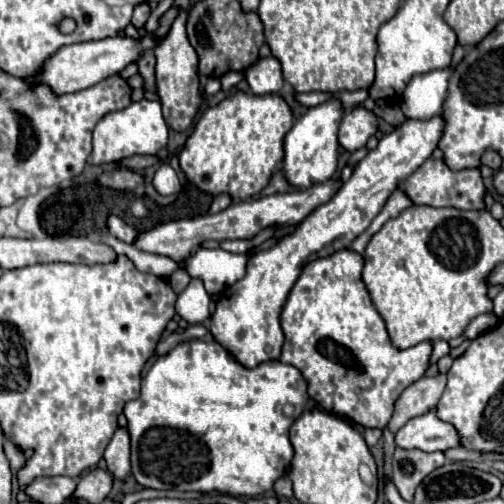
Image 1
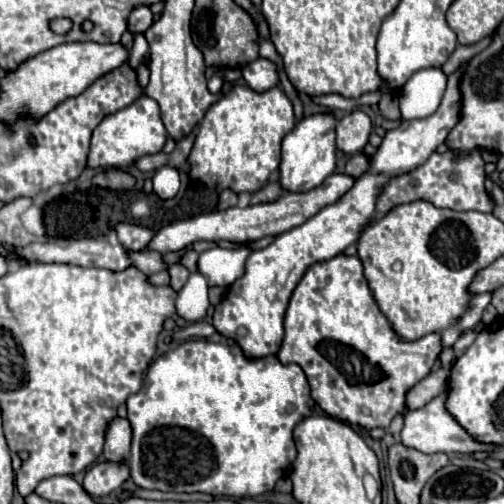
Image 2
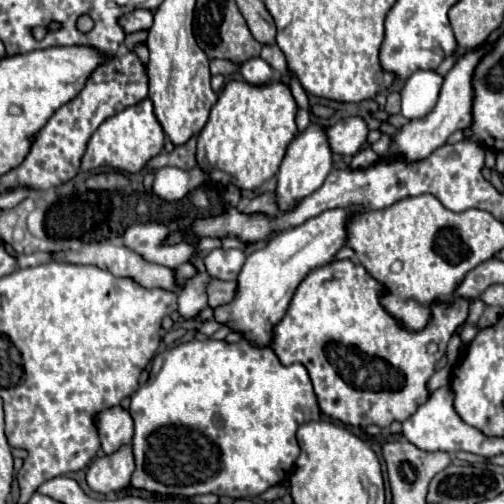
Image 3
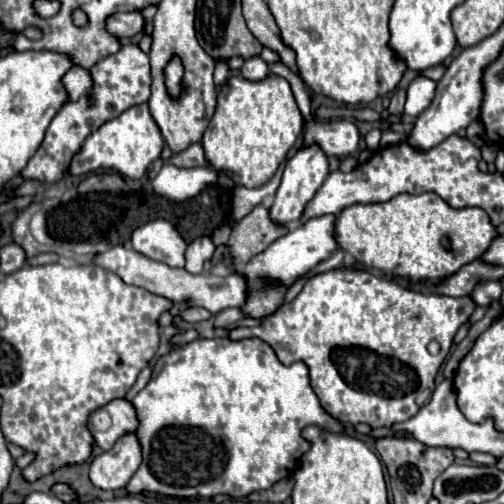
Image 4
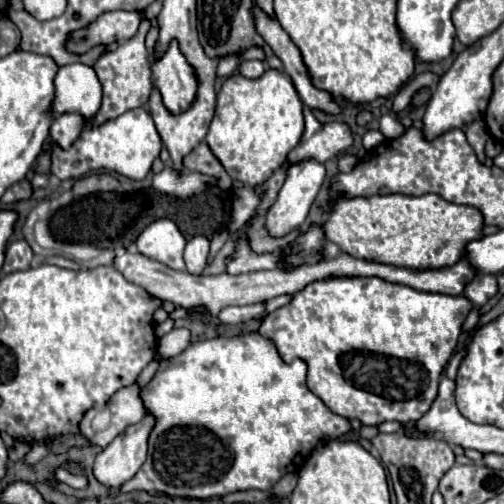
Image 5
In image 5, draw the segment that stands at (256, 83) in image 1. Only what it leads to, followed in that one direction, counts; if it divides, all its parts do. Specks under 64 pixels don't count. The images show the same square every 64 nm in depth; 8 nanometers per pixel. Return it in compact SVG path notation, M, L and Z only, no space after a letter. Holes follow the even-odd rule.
M246 60L246 62L242 62L240 64L240 68L238 68L238 72L242 74L242 76L246 76L246 78L258 78L258 76L262 76L264 74L264 64L260 62L260 60Z

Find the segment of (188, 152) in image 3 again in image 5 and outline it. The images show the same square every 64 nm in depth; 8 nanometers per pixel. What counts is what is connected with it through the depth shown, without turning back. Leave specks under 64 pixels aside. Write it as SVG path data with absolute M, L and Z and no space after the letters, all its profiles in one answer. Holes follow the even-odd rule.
M202 142L190 156L184 158L184 166L190 172L200 172L200 174L208 174L214 178L222 178L222 182L230 184L230 178L224 172L224 166L220 164L220 160L212 154L212 150L208 148L206 142Z

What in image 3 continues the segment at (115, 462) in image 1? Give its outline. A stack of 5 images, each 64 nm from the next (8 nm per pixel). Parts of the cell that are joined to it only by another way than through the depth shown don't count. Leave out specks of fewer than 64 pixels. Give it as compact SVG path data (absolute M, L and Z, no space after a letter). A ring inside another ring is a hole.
M112 406L106 414L100 414L96 420L96 430L102 442L104 454L116 452L120 444L128 444L134 436L134 420L130 412L122 406Z

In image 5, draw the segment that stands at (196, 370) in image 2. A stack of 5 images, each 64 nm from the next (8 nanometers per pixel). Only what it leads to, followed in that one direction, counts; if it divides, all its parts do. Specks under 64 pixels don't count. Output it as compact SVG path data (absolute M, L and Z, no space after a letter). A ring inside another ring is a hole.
M250 332L250 334L242 334L242 336L218 336L218 338L210 338L210 340L200 340L200 342L192 342L182 354L170 358L170 360L160 360L160 368L154 374L154 378L150 380L150 384L142 390L142 400L144 406L148 408L148 412L152 412L156 416L156 426L152 430L152 436L148 440L148 460L144 462L144 466L138 470L138 474L128 480L124 486L120 486L120 492L150 492L150 494L168 494L168 496L180 496L180 498L214 498L214 496L226 496L230 492L238 492L238 490L250 490L250 488L258 488L258 490L272 490L272 486L286 476L288 472L298 472L306 458L310 456L310 452L318 446L318 442L326 442L326 440L334 440L340 438L344 434L348 434L352 430L348 418L334 414L318 396L314 396L308 386L306 386L306 364L304 360L294 360L292 364L284 362L280 352L276 350L276 346L272 344L272 340L260 336L258 332Z

